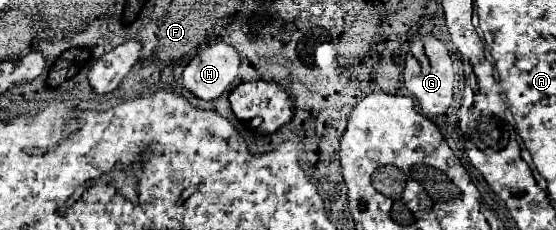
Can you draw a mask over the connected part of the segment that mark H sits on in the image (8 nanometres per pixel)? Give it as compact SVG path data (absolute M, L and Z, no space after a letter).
M226 42L202 44L182 72L182 86L200 100L216 100L230 84L234 84L238 70L240 56L236 48Z

